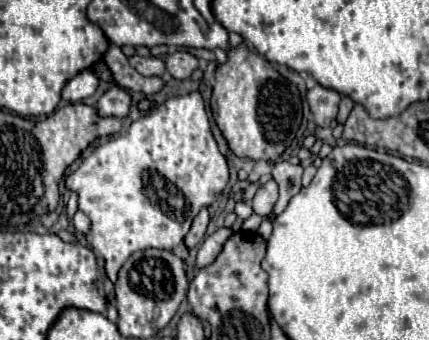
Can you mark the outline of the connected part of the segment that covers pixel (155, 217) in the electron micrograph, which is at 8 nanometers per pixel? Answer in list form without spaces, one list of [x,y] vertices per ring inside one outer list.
[[[200,92],[168,98],[162,106],[156,106],[132,122],[124,134],[94,148],[92,154],[66,176],[66,188],[78,196],[78,210],[90,218],[90,230],[84,238],[92,250],[104,258],[104,270],[110,282],[116,282],[118,270],[132,252],[146,248],[174,250],[180,246],[200,208],[210,206],[226,184],[228,164],[212,136]]]

